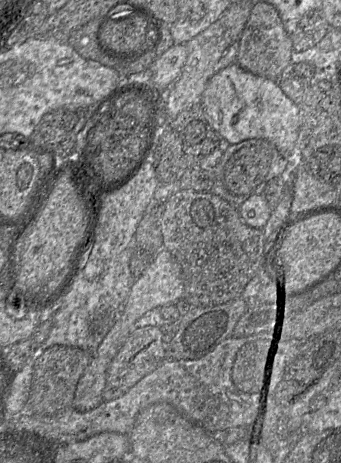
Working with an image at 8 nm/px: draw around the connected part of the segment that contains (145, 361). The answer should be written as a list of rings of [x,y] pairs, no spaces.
[[[144,326],[136,328],[128,336],[108,367],[106,385],[102,393],[103,401],[113,400],[122,396],[143,377],[154,371],[165,359],[165,346],[160,327]]]

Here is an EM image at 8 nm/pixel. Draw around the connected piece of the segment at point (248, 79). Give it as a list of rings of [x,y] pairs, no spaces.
[[[235,62],[209,79],[201,104],[220,141],[225,138],[230,144],[237,144],[254,138],[266,139],[283,154],[295,157],[301,107],[283,92],[278,81],[254,75]]]

